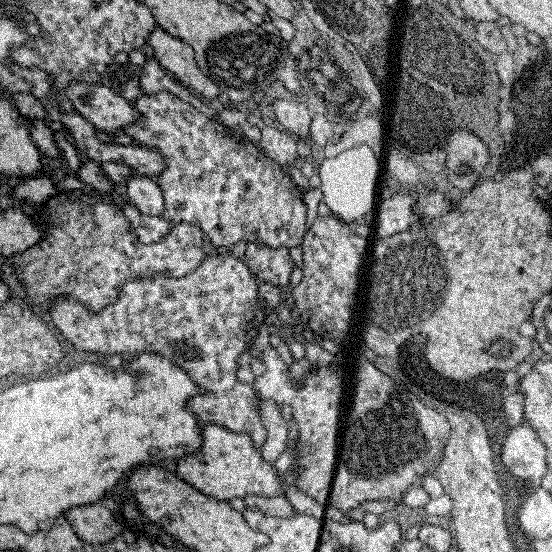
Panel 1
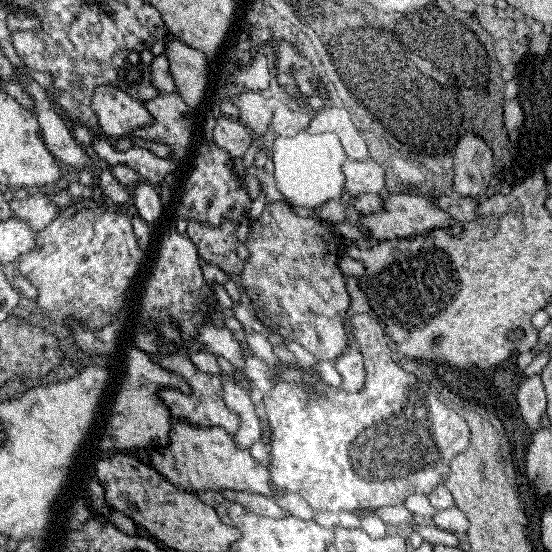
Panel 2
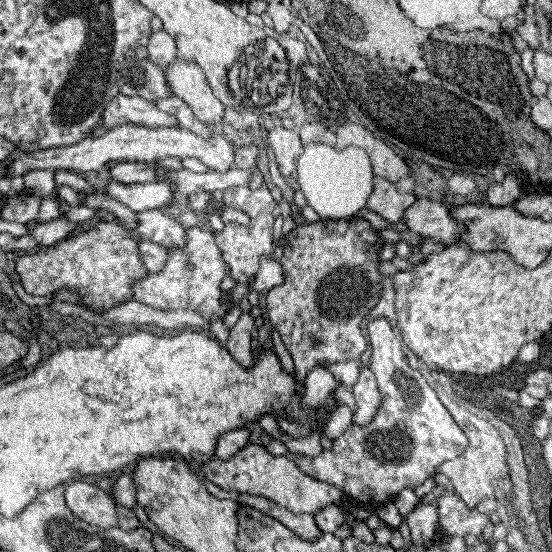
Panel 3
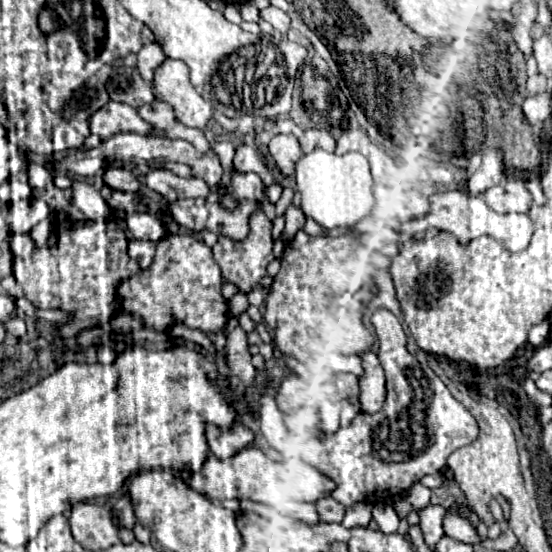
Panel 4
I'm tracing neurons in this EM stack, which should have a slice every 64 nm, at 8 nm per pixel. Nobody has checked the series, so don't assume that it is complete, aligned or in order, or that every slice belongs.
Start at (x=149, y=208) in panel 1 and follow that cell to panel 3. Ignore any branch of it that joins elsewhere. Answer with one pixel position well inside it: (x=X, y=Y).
(x=154, y=227)

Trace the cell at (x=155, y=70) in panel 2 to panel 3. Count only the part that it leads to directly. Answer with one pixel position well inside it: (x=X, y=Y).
(x=163, y=51)

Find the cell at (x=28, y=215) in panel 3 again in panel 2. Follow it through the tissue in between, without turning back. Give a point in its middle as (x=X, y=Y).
(x=38, y=210)

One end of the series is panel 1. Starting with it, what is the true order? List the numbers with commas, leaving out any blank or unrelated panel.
1, 2, 4, 3

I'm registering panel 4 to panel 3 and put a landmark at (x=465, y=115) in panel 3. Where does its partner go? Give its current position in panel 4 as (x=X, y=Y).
(x=460, y=105)

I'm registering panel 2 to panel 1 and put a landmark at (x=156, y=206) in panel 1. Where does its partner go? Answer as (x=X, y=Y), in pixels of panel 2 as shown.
(x=152, y=207)

